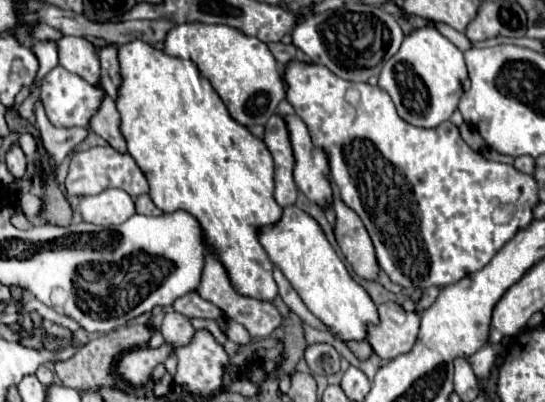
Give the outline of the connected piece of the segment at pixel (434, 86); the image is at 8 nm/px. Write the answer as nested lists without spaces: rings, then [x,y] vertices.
[[[417,29],[405,37],[401,49],[391,57],[379,75],[379,87],[389,93],[397,113],[417,127],[437,127],[447,121],[463,95],[467,67],[463,53],[437,29]]]

